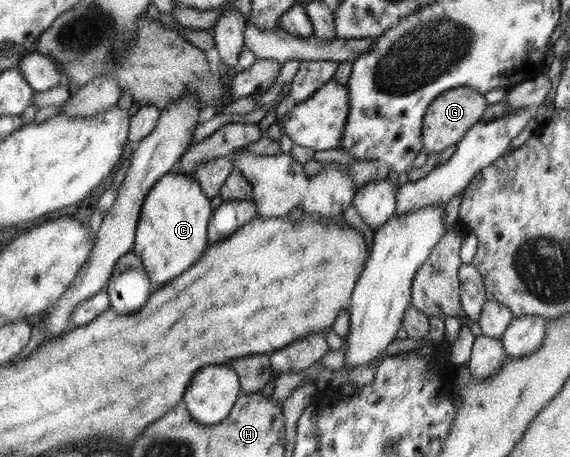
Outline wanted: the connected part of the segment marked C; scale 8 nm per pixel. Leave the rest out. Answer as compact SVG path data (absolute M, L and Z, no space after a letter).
M169 172L164 175L147 194L143 202L138 228L135 232L135 247L133 252L141 258L146 272L151 280L152 292L163 288L172 279L178 278L188 268L192 267L205 254L209 244L208 226L212 212L211 197L203 191L202 185L193 176L184 173Z

